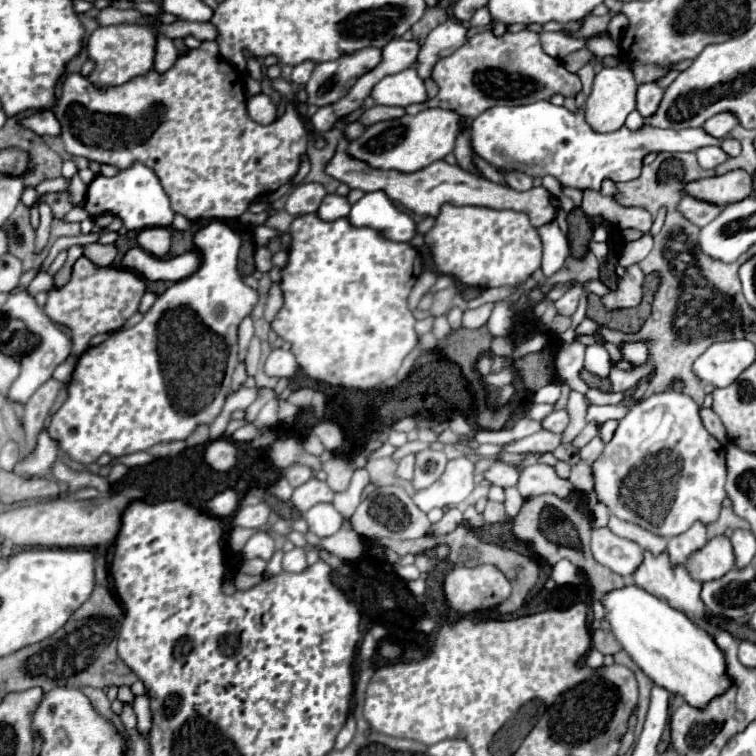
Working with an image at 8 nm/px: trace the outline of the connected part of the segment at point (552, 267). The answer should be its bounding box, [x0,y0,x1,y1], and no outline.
[539,222,569,276]

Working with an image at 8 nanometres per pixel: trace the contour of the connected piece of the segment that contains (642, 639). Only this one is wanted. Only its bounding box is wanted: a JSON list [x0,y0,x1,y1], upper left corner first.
[599,586,733,710]

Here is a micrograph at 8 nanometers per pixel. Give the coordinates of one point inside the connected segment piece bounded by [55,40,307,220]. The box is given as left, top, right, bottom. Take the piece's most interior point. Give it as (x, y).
(190, 125)

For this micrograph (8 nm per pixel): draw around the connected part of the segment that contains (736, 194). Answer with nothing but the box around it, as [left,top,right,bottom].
[685,170,753,206]

